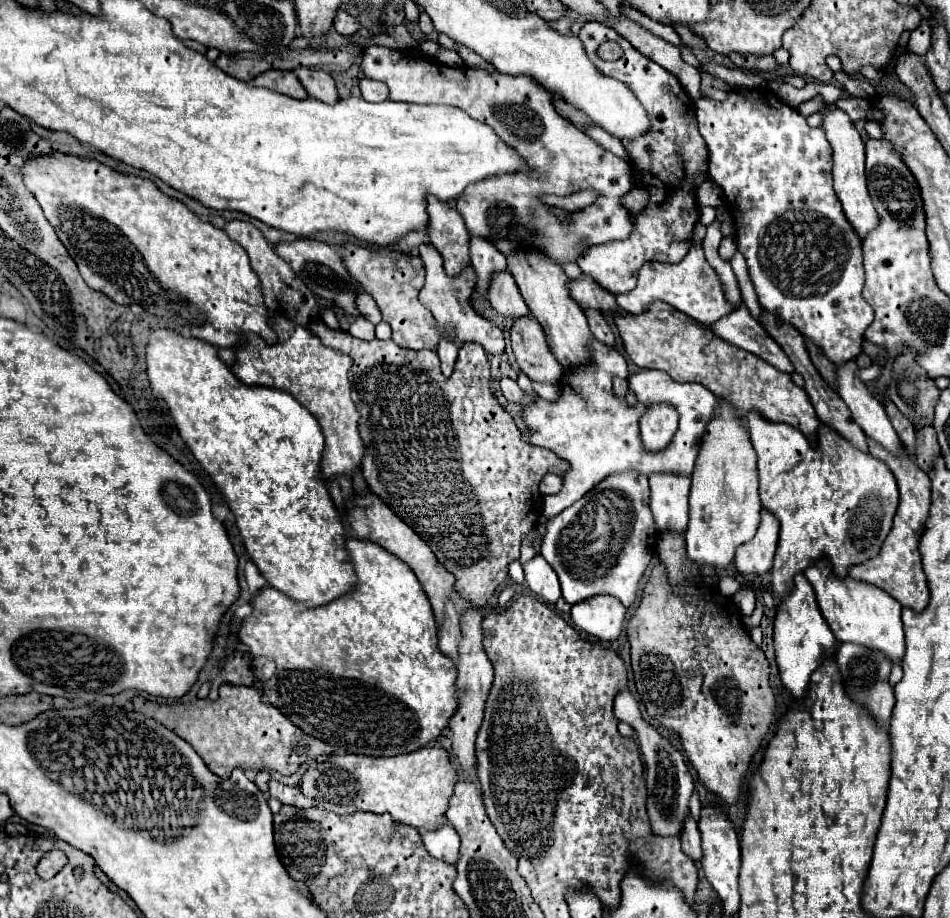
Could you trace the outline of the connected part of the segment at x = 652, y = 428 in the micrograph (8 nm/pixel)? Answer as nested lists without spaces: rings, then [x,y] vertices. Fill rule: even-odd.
[[[652,403],[640,417],[640,433],[648,451],[662,451],[678,429],[676,409],[668,403]]]

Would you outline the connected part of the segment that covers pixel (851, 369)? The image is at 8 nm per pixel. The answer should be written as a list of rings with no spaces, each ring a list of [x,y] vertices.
[[[854,359],[836,367],[836,375],[838,375],[836,383],[840,383],[840,387],[836,389],[838,395],[850,407],[854,421],[862,427],[862,431],[868,437],[878,441],[888,451],[898,451],[900,439],[884,411],[884,405],[878,401],[876,395],[872,395],[868,385],[856,373],[858,373],[858,365]]]

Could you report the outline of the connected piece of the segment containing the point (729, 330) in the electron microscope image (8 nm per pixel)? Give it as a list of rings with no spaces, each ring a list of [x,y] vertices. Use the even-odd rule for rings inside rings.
[[[744,303],[740,307],[736,307],[730,315],[716,321],[712,325],[712,329],[724,341],[758,355],[766,363],[774,365],[778,371],[784,371],[788,375],[792,375],[796,371],[792,367],[788,355],[782,351],[782,347],[764,331],[760,321],[756,321],[750,315],[750,311]]]

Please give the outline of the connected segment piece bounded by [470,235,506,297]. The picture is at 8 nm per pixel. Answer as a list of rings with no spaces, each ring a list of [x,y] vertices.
[[[472,235],[470,259],[472,259],[474,271],[478,273],[476,291],[482,297],[486,297],[488,281],[490,281],[492,273],[506,269],[506,259],[504,259],[504,255],[500,255],[500,251],[496,251],[496,247],[492,247],[492,243],[484,243],[484,239],[476,239],[476,235]]]

